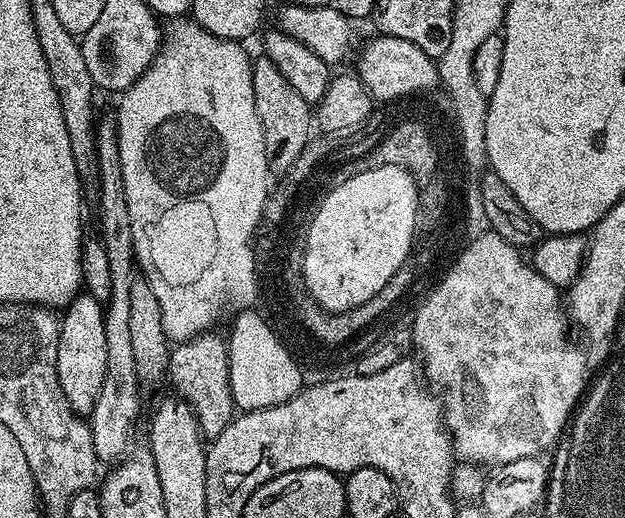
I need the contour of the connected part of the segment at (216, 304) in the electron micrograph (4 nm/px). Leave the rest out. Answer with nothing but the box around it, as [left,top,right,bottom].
[117,18,268,342]

